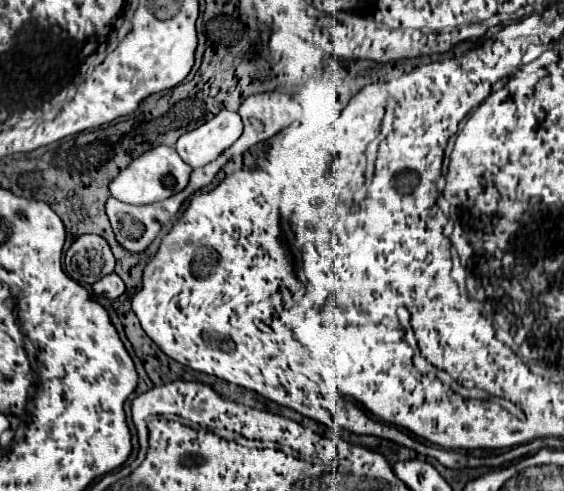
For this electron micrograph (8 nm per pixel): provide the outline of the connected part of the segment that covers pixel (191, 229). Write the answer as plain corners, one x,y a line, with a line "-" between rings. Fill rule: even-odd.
251,169
237,171
225,177
213,191
199,193
191,199
181,219
163,237
157,255
145,267
143,289
133,297
133,311
139,317
145,333
161,347
167,357
175,359
177,363
257,391
259,395
283,407
291,407
301,415
315,419
328,429
344,429
359,435
383,437
403,447
415,449
421,455
435,457
449,469
465,467
467,457
459,455
457,451
429,447
415,441
411,435
399,431
397,427
375,421
353,401
343,399
337,389
325,385
321,375
313,369
313,361
309,359
307,351
299,341
293,339
291,333
291,319
299,316
301,311
309,311
304,308
304,303
309,301
304,299
304,287
291,273
291,255
279,241
279,197
281,189
271,181
271,177
259,169
-
296,292
300,297
297,302
291,300

